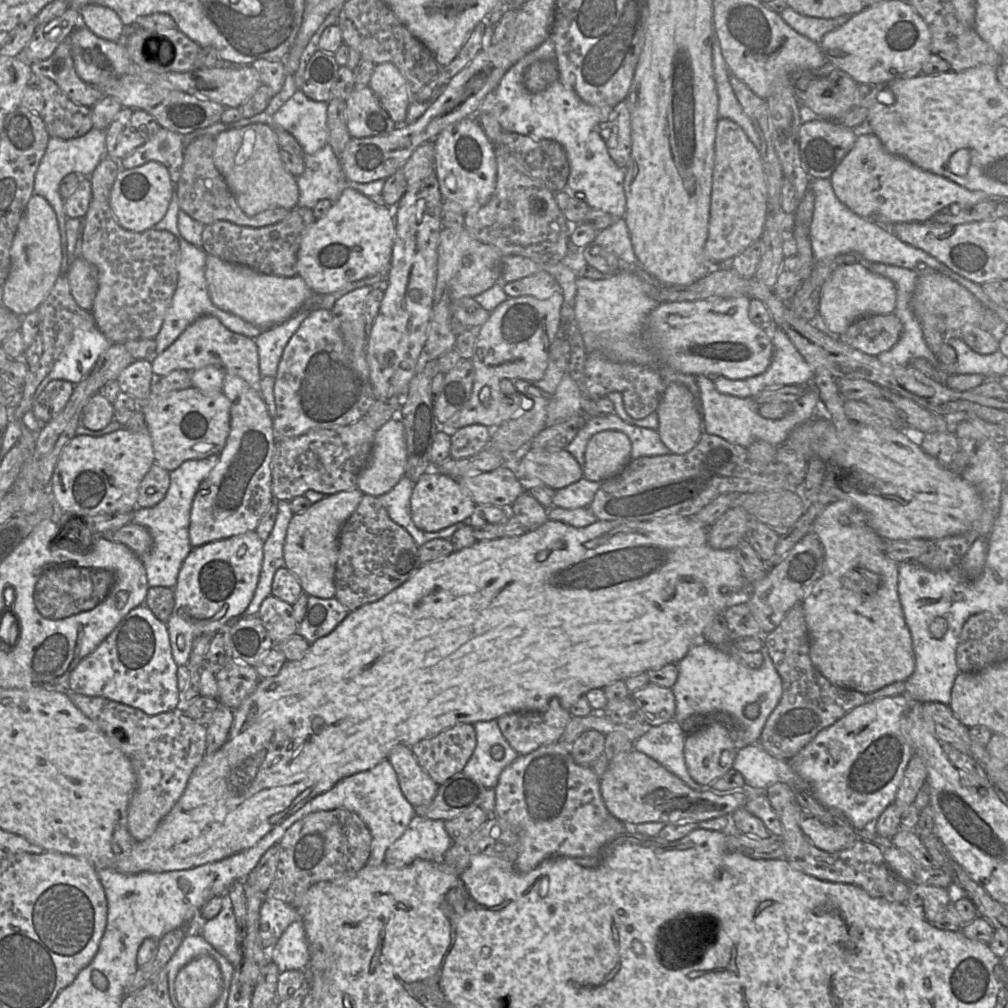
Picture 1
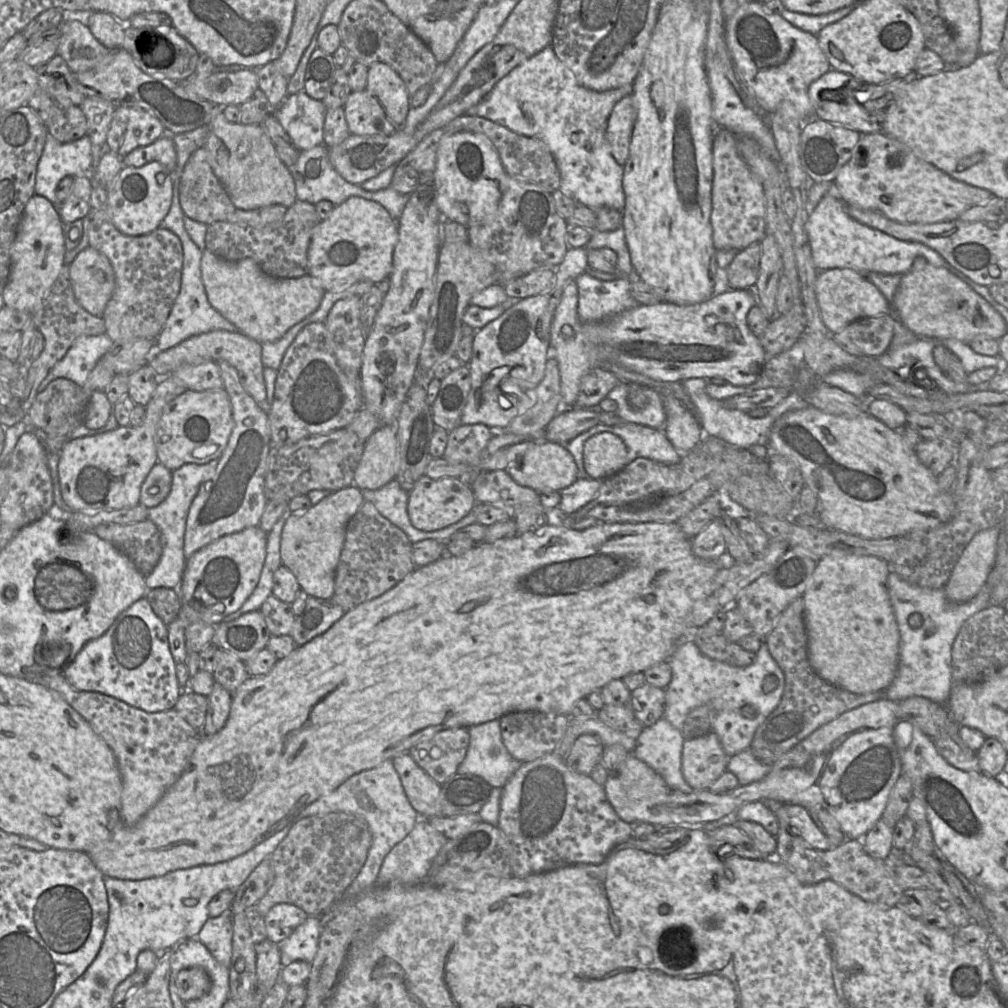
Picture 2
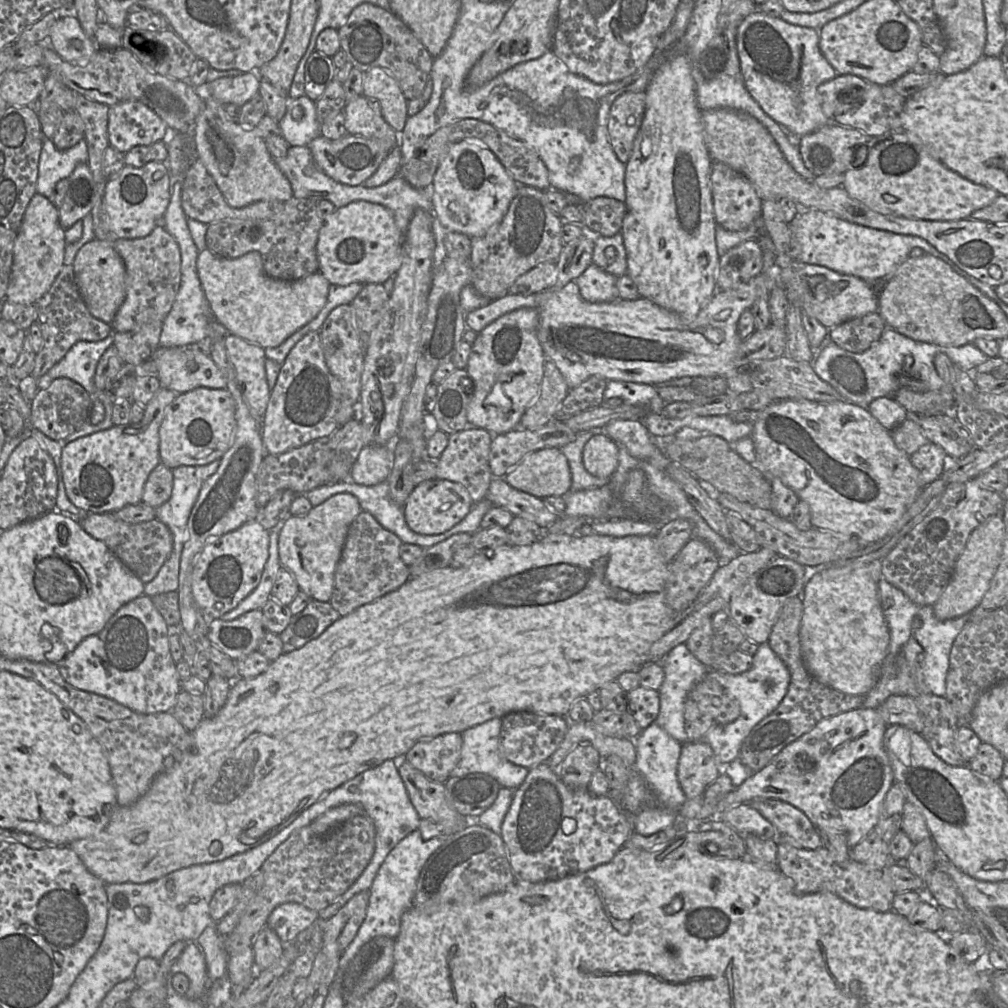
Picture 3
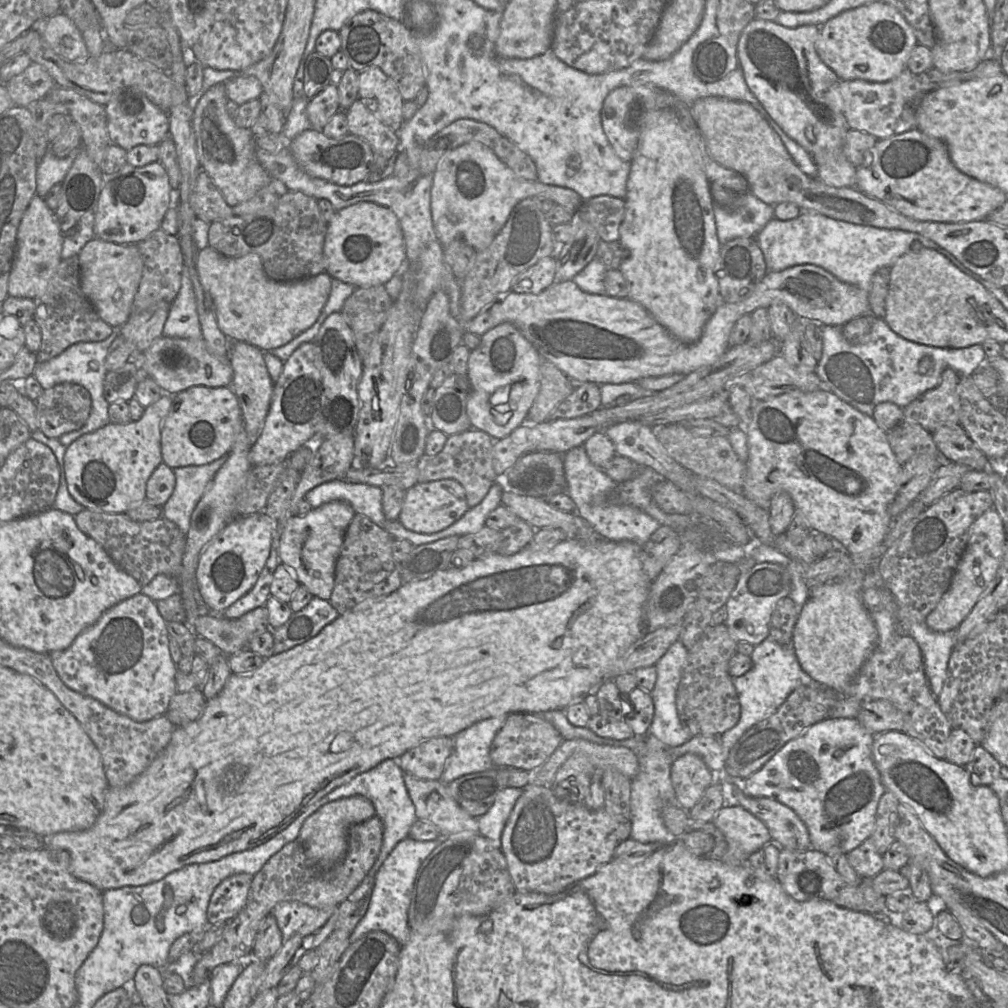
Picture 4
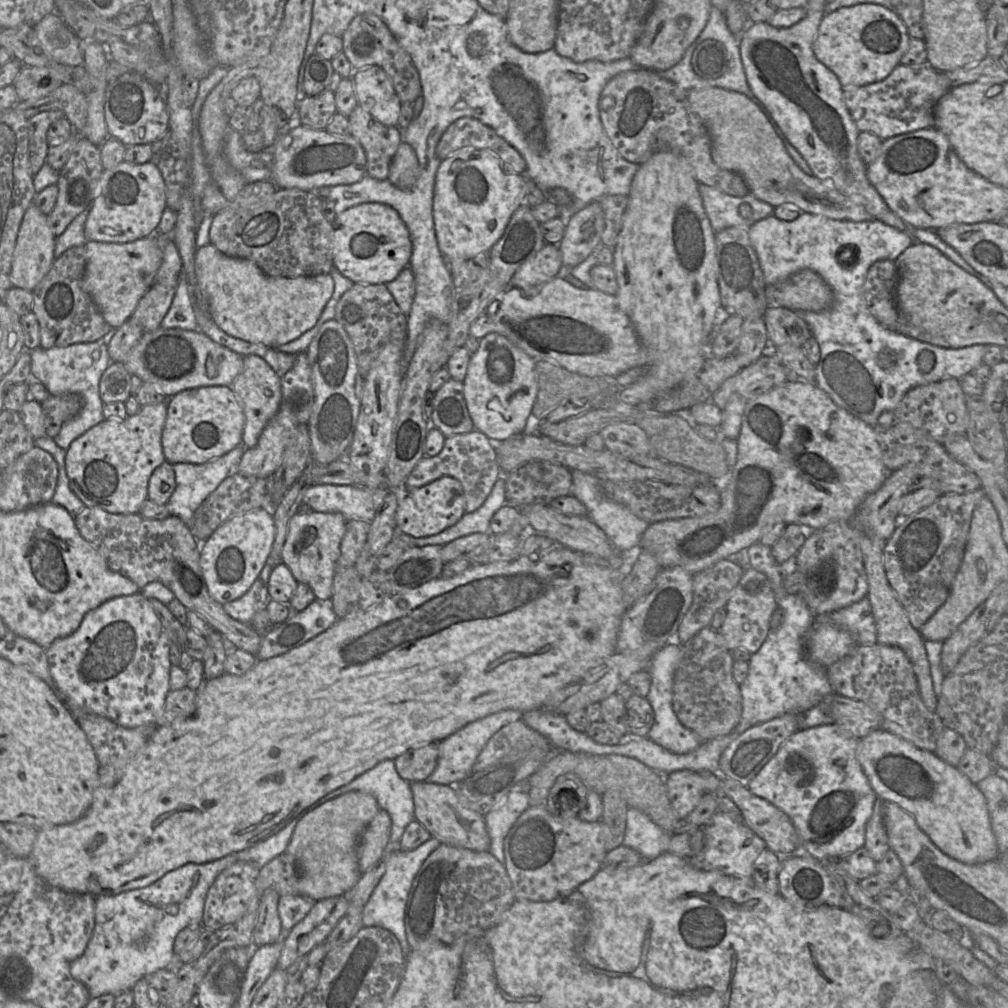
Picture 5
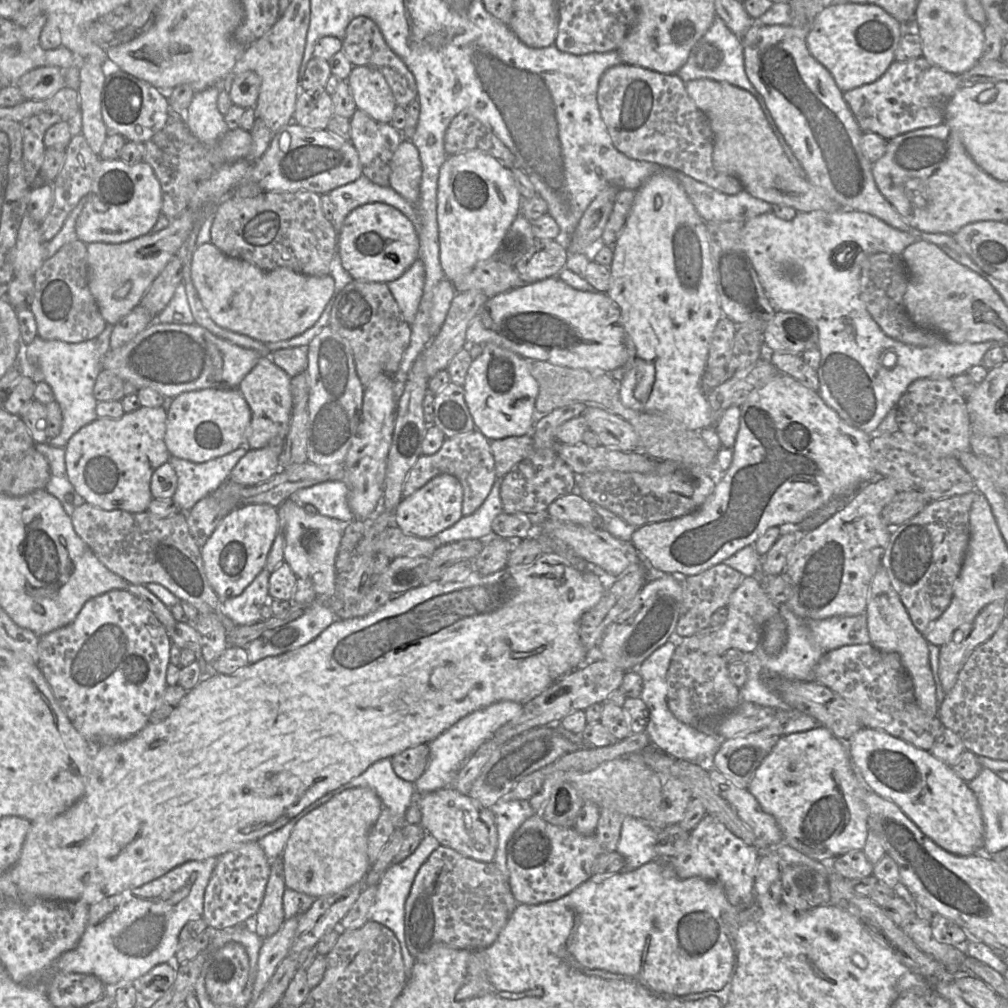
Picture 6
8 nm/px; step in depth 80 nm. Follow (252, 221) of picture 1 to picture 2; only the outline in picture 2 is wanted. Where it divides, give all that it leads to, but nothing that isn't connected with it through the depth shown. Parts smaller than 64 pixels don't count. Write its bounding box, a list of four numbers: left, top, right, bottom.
[179,147,287,227]

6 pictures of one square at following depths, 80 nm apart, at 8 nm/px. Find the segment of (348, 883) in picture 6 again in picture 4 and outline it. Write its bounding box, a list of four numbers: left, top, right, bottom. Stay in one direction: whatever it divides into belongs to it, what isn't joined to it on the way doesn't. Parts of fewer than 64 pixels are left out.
[298,795,375,870]

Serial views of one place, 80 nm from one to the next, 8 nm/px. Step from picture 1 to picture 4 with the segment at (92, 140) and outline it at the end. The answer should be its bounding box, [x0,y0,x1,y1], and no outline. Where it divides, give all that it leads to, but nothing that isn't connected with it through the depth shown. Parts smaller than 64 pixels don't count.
[36,145,84,197]

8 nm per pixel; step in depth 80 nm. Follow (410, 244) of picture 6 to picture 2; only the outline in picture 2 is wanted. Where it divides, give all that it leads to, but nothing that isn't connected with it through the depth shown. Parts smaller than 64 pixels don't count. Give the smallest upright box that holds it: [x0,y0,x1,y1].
[308,196,397,291]

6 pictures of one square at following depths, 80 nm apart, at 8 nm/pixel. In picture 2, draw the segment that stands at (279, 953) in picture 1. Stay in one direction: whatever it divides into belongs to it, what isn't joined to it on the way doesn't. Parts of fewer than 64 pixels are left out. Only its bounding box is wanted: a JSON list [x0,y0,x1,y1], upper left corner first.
[277,916,321,966]

